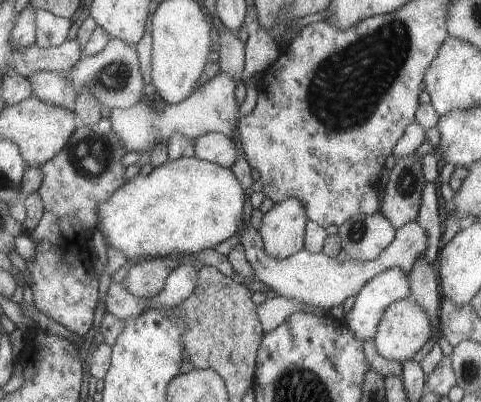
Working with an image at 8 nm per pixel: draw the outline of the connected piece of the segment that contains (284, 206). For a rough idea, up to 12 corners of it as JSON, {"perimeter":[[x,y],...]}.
{"perimeter":[[286,197],[262,215],[257,233],[270,257],[303,249],[307,215]]}

